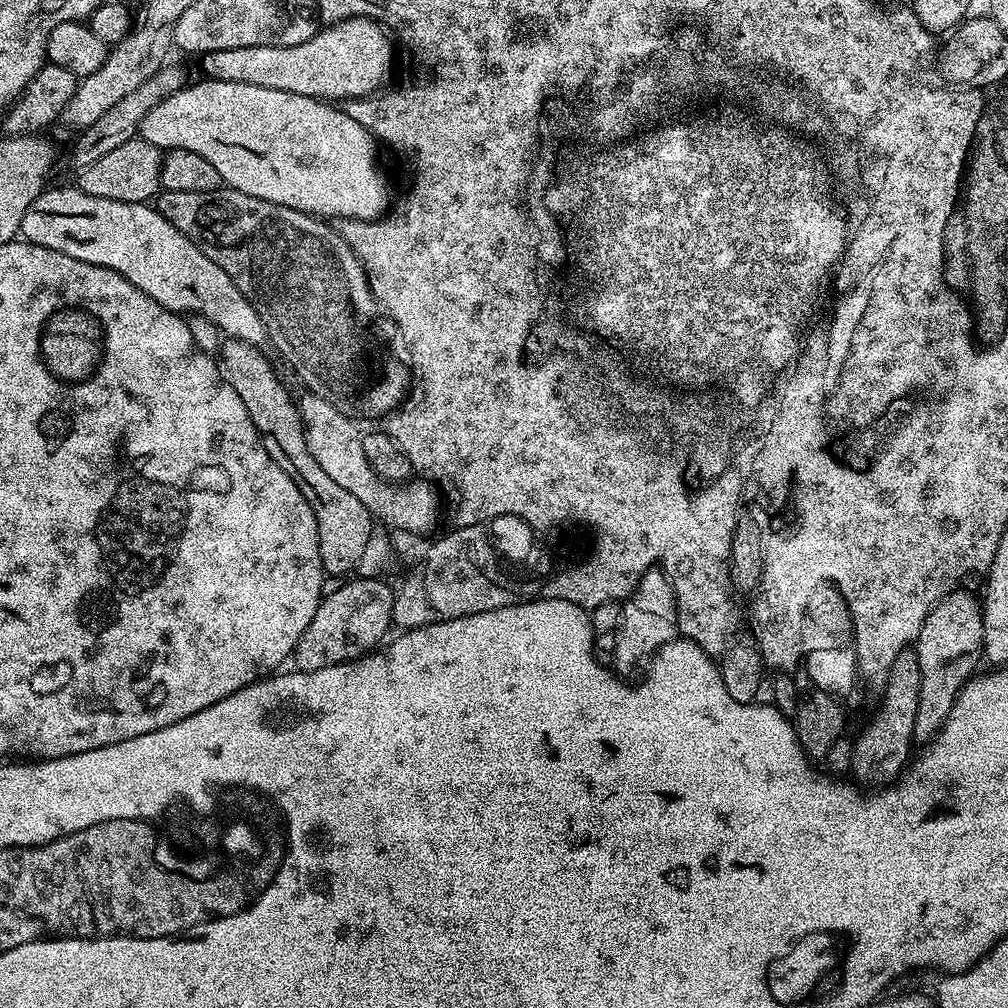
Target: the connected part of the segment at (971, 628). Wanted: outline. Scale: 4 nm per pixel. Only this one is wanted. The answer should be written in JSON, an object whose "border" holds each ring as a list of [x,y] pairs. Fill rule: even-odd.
{"border":[[[953,590],[930,610],[918,634],[914,651],[918,658],[920,689],[918,715],[914,717],[913,741],[927,742],[948,721],[956,695],[972,679],[984,656],[984,609],[981,601],[968,592]]]}

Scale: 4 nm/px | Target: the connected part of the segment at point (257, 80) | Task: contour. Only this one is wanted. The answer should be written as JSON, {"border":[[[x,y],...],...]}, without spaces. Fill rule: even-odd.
{"border":[[[351,16],[348,20],[338,20],[321,27],[298,46],[238,46],[203,53],[203,73],[210,80],[266,86],[266,90],[286,90],[290,94],[302,94],[325,102],[359,100],[379,93],[385,87],[384,79],[392,72],[391,39],[393,37],[377,21],[366,16]]]}

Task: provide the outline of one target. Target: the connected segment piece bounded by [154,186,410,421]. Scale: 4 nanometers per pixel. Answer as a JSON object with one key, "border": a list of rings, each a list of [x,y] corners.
{"border":[[[221,186],[209,192],[161,191],[155,197],[154,207],[157,212],[161,212],[186,238],[190,238],[190,242],[197,244],[202,250],[202,254],[206,254],[206,258],[210,258],[210,262],[214,262],[218,266],[222,266],[222,270],[226,270],[226,274],[234,282],[234,286],[252,303],[252,309],[256,312],[257,321],[262,325],[262,328],[264,324],[269,338],[272,339],[273,346],[280,351],[281,358],[296,371],[297,378],[308,387],[305,389],[311,395],[330,402],[330,406],[334,406],[334,410],[338,410],[343,416],[355,418],[357,421],[376,420],[379,416],[381,418],[387,417],[405,403],[406,397],[404,395],[408,392],[408,372],[410,376],[409,365],[405,361],[404,365],[398,357],[391,356],[368,333],[368,320],[366,317],[360,316],[360,312],[366,311],[368,303],[373,303],[374,300],[368,273],[364,265],[360,263],[359,257],[356,256],[356,251],[345,242],[344,237],[340,235],[335,227],[331,228],[328,225],[331,223],[325,222],[323,219],[315,216],[310,216],[306,212],[299,212],[286,206],[278,206],[274,202],[266,202],[262,198],[254,198],[250,194],[242,194],[238,190],[227,186]]]}

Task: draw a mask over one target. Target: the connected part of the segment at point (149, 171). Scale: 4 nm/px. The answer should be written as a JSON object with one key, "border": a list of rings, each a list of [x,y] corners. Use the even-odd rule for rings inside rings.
{"border":[[[143,138],[122,142],[122,146],[114,146],[114,150],[103,155],[98,162],[79,169],[78,187],[86,194],[94,194],[94,198],[142,204],[151,201],[161,191],[160,175],[163,161],[164,152],[161,148]]]}

